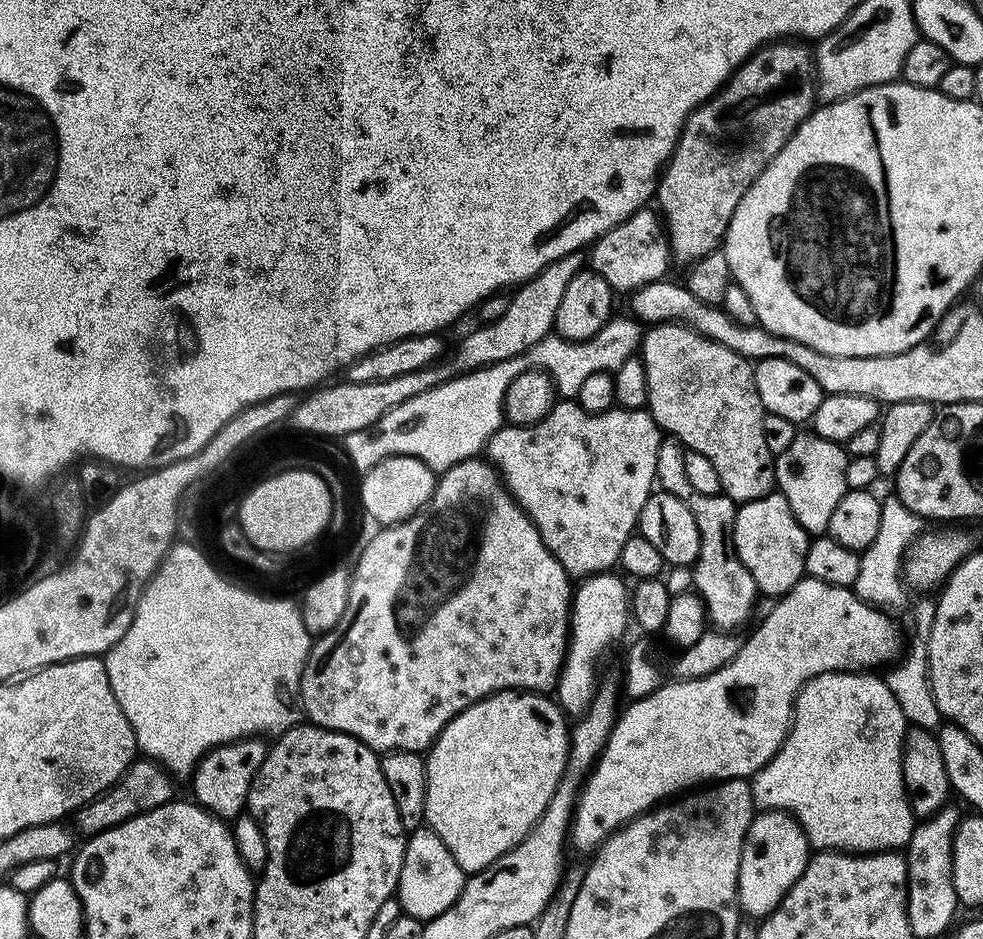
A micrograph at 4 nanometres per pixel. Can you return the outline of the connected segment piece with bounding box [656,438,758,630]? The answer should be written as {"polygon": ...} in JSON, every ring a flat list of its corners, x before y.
{"polygon":[[675,438,661,439,658,446,658,466,656,467,656,484,663,491,674,494,686,506,690,506,690,514,694,514,694,522,698,522,700,549,698,558,692,568,694,574,694,591,704,602,704,610,709,621,712,620,717,629,740,630,740,627,754,616,757,611,758,593,754,578,750,578,750,570,742,566,732,549,732,527,738,507,735,500,723,494,707,496,698,494,694,486,690,486,690,478,686,474,684,461,685,447]]}

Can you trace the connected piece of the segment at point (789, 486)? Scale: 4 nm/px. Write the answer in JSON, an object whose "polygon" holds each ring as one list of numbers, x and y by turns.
{"polygon":[[798,434,794,442,790,442,790,450,782,450,782,454,775,457,776,466,776,488,784,495,786,502,790,502,790,510,794,518,809,534,827,533,830,514,834,514,834,506,842,502,845,492,849,491,847,484,847,466,850,457,841,445,833,440,827,440,815,434]]}

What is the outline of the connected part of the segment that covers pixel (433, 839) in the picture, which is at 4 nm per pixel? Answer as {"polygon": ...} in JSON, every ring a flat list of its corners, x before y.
{"polygon":[[416,830,407,837,404,846,404,861,395,895,400,901,403,915,427,922,456,903,464,888,465,879,465,872,460,869,458,862,454,862,436,833,431,830]]}

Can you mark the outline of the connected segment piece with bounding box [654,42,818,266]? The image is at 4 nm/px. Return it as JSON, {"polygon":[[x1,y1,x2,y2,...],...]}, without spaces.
{"polygon":[[773,42,765,44,763,48,756,49,739,68,736,73,724,83,724,87,706,103,695,108,688,115,688,120,684,124,684,129,680,131,680,136,676,139,676,149,672,152,672,157,668,159,668,163,664,165,656,185,654,193,655,203,660,203,658,207,659,215,662,217,662,223,666,229,668,238,668,247,670,256,673,261,676,260,683,266,691,266,696,261,702,259,706,254,717,251,724,243,724,235,730,226,730,218,734,214,734,210,738,206,738,202,742,202,742,194,746,194,746,190,753,182,760,177,762,170,766,170,766,166,778,154,778,150,782,150,782,146,786,146,788,139,796,132,796,127,811,114,817,107,818,97,816,94,816,81,814,79,814,56,811,51,808,52,803,48,805,45,800,42]]}

